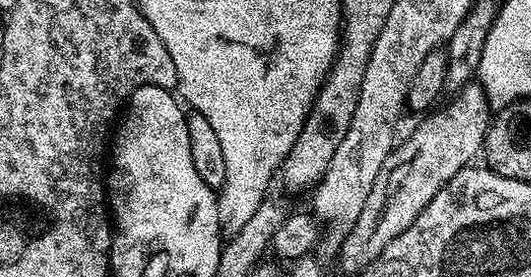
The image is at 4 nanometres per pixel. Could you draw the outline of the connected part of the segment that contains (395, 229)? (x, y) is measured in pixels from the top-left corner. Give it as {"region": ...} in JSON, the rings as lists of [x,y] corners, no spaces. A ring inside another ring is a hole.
{"region":[[[466,84],[457,93],[446,110],[429,113],[412,132],[410,138],[417,146],[416,156],[402,180],[400,190],[392,193],[374,228],[377,245],[383,246],[408,230],[422,209],[465,166],[481,155],[484,138],[492,120],[490,103],[483,87]]]}

